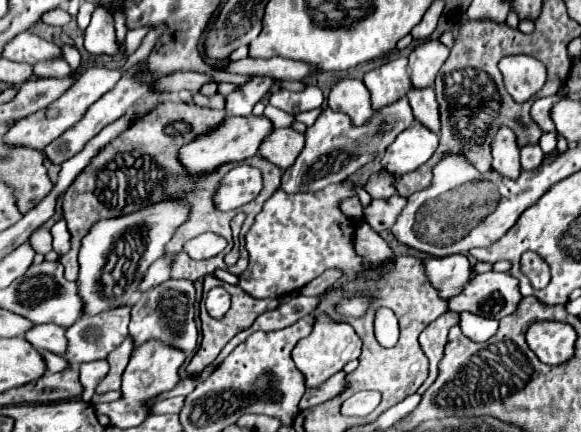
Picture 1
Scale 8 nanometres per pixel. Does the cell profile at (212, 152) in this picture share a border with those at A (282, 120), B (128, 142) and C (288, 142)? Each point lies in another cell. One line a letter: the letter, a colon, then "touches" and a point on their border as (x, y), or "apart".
A: touches (269, 120)
B: touches (190, 140)
C: touches (262, 140)

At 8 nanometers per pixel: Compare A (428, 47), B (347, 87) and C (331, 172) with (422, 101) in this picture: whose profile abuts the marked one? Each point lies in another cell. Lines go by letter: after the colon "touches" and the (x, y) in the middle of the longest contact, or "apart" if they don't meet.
A: touches (422, 87)
B: apart
C: touches (411, 108)

